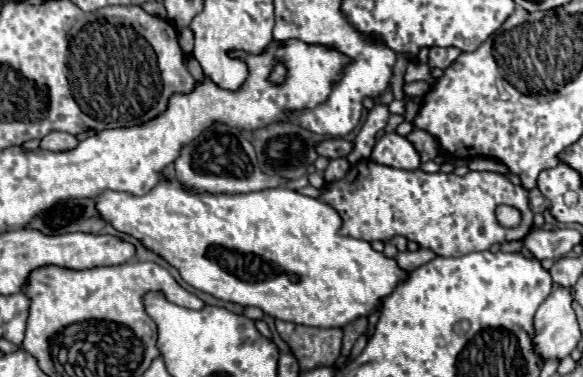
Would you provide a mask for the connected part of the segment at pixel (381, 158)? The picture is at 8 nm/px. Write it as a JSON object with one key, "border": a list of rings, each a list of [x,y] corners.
{"border":[[[386,133],[382,135],[370,155],[372,161],[396,169],[418,169],[420,167],[420,155],[412,147],[412,143],[398,135],[398,133]]]}

